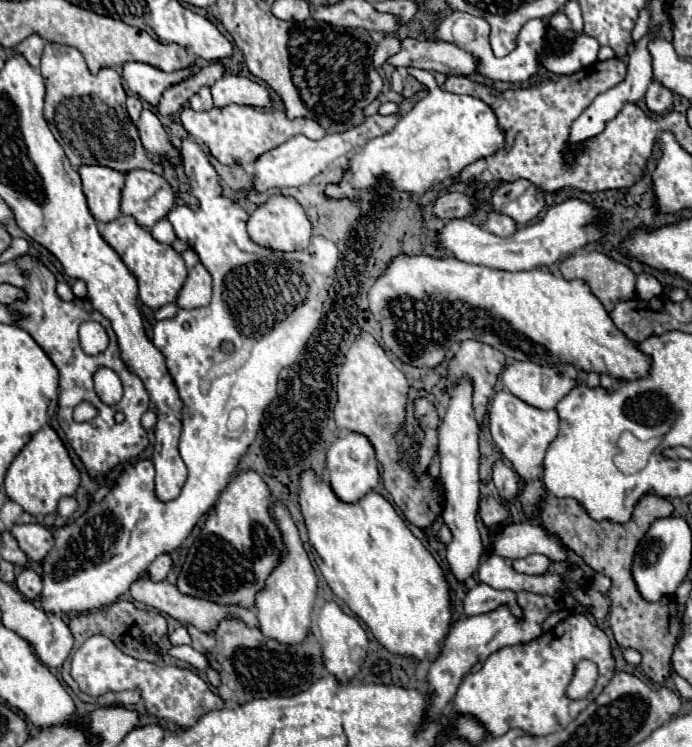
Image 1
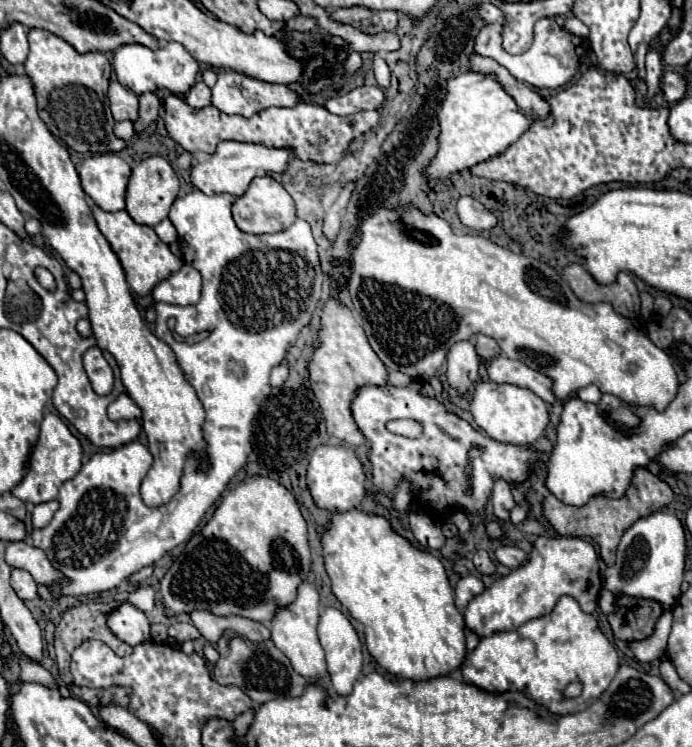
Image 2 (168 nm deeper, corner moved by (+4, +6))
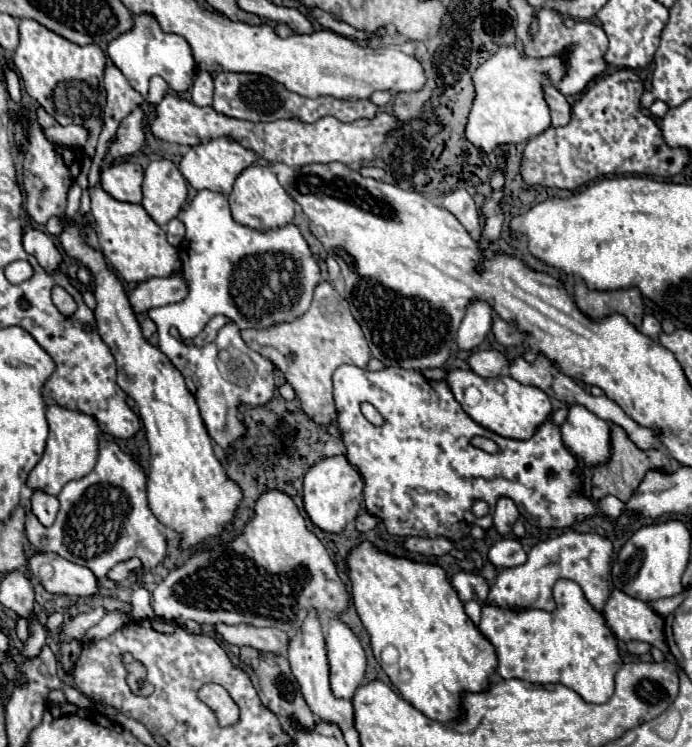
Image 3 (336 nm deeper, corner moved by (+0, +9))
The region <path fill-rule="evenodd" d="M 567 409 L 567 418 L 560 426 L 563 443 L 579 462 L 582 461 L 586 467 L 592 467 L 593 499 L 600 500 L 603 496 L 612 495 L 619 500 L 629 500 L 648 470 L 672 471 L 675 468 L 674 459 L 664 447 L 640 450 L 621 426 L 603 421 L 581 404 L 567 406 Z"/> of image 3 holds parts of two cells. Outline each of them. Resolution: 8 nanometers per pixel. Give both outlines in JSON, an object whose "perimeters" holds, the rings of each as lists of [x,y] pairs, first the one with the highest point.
{"perimeters":[[[[581,404],[567,406],[561,434],[563,443],[586,467],[603,464],[611,457],[610,423]]],[[[610,424],[611,429],[611,457],[603,464],[597,464],[592,467],[593,477],[591,478],[591,495],[595,500],[600,500],[603,496],[616,496],[619,500],[629,500],[632,494],[642,482],[643,477],[648,470],[658,469],[672,471],[676,464],[668,451],[661,447],[660,449],[640,450],[639,447],[628,438],[627,432],[617,426]]]]}

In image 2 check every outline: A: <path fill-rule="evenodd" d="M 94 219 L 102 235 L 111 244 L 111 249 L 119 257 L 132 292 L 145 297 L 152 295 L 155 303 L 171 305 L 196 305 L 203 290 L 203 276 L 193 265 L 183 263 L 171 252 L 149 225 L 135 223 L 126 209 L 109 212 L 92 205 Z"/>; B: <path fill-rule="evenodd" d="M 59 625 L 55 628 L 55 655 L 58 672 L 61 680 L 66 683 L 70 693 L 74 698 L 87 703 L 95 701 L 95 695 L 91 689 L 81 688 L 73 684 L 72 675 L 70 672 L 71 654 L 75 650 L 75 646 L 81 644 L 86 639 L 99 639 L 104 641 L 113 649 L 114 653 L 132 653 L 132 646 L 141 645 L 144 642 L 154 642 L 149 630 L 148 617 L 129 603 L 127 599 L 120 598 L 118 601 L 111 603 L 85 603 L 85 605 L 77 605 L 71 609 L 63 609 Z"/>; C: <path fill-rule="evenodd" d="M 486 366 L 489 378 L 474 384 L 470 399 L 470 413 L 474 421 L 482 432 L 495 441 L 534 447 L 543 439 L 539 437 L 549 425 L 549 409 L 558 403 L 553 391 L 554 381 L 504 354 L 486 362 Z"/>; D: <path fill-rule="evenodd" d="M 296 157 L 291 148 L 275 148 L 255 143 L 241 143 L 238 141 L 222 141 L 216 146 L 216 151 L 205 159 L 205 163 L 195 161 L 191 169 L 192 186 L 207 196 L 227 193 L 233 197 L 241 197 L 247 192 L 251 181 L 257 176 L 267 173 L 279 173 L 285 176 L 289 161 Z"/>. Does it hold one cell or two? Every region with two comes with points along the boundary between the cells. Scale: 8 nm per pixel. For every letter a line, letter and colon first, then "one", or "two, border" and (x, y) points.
A: two, border (183, 263), (175, 272), (161, 280), (151, 290), (152, 294)
B: two, border (124, 599), (106, 617), (106, 626), (116, 636), (131, 646)
C: two, border (488, 379), (494, 382), (506, 382), (529, 388), (552, 405)
D: one

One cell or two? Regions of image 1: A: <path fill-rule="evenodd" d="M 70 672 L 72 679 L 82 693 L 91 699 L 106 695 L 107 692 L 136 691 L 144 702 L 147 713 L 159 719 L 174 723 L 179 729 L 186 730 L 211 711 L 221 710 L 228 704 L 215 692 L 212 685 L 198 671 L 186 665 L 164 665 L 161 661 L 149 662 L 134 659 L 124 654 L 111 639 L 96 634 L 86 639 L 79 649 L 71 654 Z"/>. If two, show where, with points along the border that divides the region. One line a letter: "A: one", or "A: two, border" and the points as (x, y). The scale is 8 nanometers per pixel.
A: one

